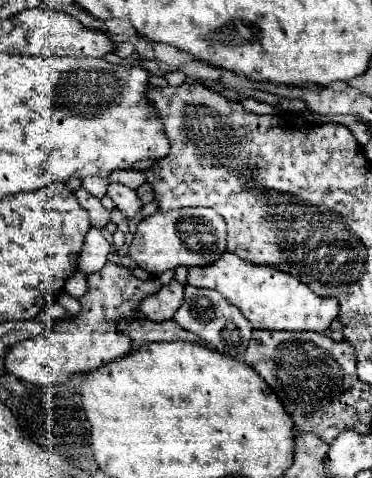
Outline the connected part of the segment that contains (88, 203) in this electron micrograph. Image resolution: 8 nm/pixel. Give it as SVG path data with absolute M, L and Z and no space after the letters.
M83 188L77 190L75 196L77 196L79 204L89 212L89 218L91 218L91 222L93 222L95 228L105 228L105 226L111 222L109 210L103 208L103 204L99 202L99 198L91 196L91 194L89 194L87 190L83 190Z

